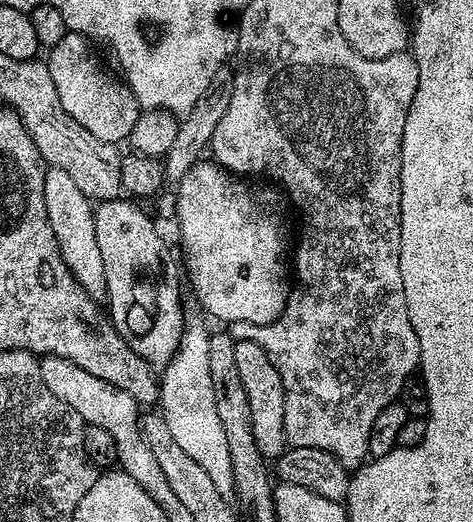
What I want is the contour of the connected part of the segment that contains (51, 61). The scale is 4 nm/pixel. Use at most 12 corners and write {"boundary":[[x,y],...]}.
{"boundary":[[81,32],[48,49],[60,106],[100,142],[129,137],[140,111]]}

